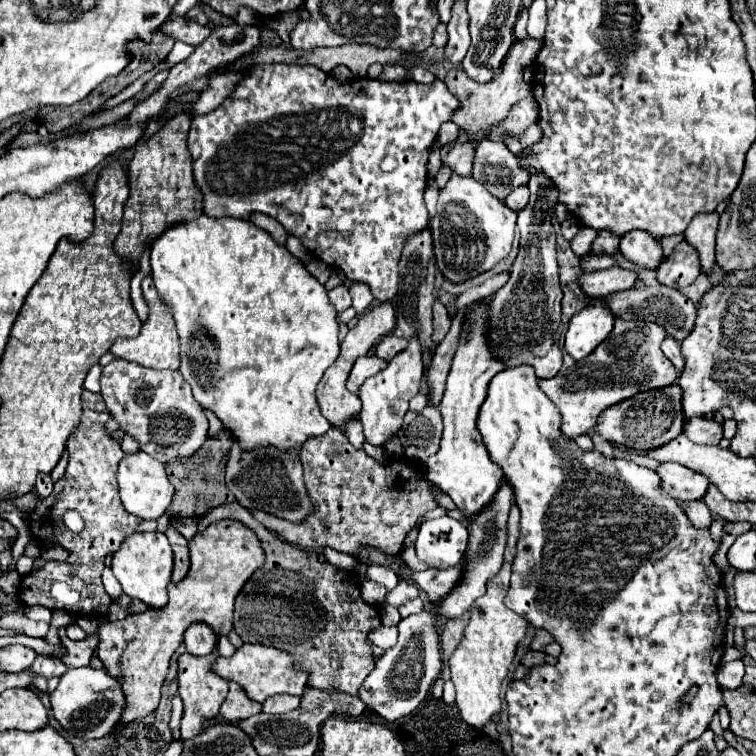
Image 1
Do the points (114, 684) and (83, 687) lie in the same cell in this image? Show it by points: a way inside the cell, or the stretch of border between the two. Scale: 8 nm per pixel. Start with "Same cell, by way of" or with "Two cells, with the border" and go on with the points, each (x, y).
Same cell, by way of (96, 681)

